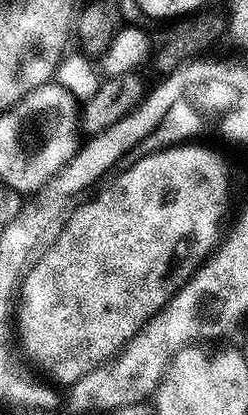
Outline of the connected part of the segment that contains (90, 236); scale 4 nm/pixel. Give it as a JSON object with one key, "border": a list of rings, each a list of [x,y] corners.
{"border":[[[181,143],[158,149],[133,160],[128,168],[119,170],[111,178],[112,185],[105,184],[99,192],[89,196],[84,204],[79,205],[71,213],[68,222],[64,224],[64,230],[58,235],[58,239],[39,254],[25,272],[18,290],[18,341],[19,344],[20,341],[24,344],[25,351],[23,350],[23,352],[26,354],[27,360],[41,374],[51,378],[57,386],[70,387],[75,381],[82,379],[82,375],[86,375],[86,371],[94,371],[94,367],[115,357],[123,349],[124,344],[130,339],[134,339],[134,335],[138,335],[140,328],[176,294],[176,291],[190,281],[191,277],[212,257],[220,245],[226,173],[224,165],[221,165],[221,160],[225,154],[221,150],[211,149],[208,145],[194,144],[196,143]]]}

